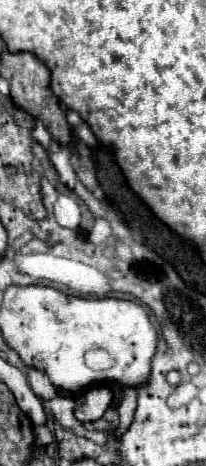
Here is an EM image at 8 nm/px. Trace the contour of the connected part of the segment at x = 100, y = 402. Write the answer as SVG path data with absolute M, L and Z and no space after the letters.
M90 388L88 394L80 396L80 404L76 404L74 416L78 422L88 424L88 422L96 422L102 418L102 414L106 412L106 408L112 404L112 390L110 388Z

